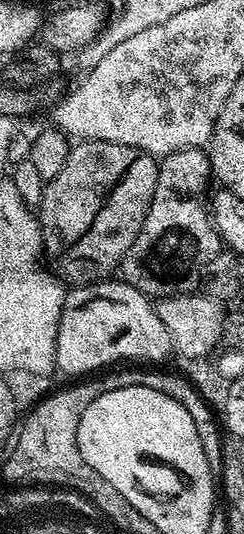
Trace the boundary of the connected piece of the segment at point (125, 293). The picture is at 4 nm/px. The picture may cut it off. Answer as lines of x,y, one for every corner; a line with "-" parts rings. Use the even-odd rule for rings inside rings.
104,279
80,284
72,288
64,296
61,319
57,327
57,347
55,348
55,364
58,372
68,373
71,379
80,375
91,375
94,369
106,370
116,363
155,363
172,356
173,346
169,331
165,331
165,323
157,319
152,298
146,297
132,285
122,279

